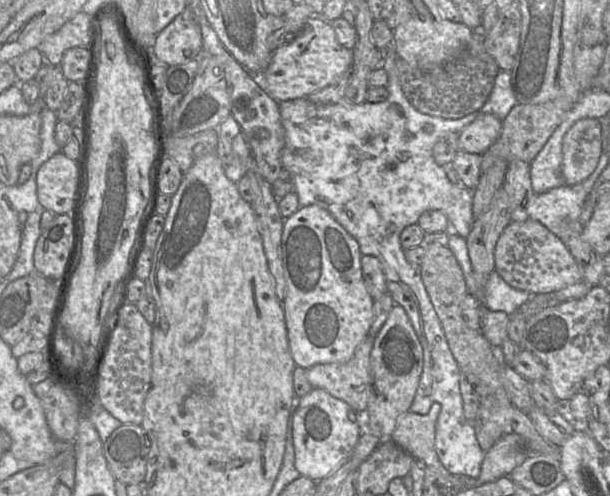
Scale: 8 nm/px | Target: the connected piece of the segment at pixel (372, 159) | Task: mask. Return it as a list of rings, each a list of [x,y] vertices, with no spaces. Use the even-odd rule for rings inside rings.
[[[394,45],[392,48],[381,48],[381,49],[385,50],[385,60],[382,68],[387,71],[389,77],[389,82],[386,87],[388,89],[389,96],[384,102],[380,103],[365,102],[362,104],[354,104],[344,98],[341,102],[332,105],[315,105],[311,103],[307,99],[307,97],[304,97],[280,103],[281,119],[285,129],[285,144],[281,154],[281,163],[282,167],[286,169],[291,175],[294,185],[294,192],[297,194],[300,207],[309,206],[309,205],[318,205],[326,209],[328,212],[332,214],[333,217],[336,218],[336,220],[344,227],[344,229],[351,236],[353,236],[353,238],[358,242],[359,249],[362,255],[375,256],[380,261],[386,278],[387,292],[392,296],[395,304],[403,307],[404,310],[406,311],[423,349],[423,370],[420,377],[418,389],[416,391],[413,403],[410,407],[410,412],[419,415],[424,415],[430,411],[434,403],[439,404],[440,411],[438,413],[435,423],[435,431],[436,431],[435,448],[441,464],[444,466],[444,468],[447,471],[449,471],[453,475],[466,476],[469,478],[477,479],[480,475],[481,464],[485,452],[481,449],[477,441],[473,423],[468,422],[463,413],[463,401],[460,392],[461,368],[456,362],[455,358],[453,357],[452,352],[450,351],[441,322],[434,310],[432,302],[428,296],[428,293],[422,281],[419,268],[412,266],[405,258],[405,253],[404,253],[405,250],[402,248],[400,244],[400,234],[405,227],[417,224],[418,219],[424,212],[432,210],[440,210],[447,216],[451,230],[456,235],[465,239],[470,234],[474,222],[476,220],[472,212],[473,190],[468,189],[463,185],[453,184],[448,179],[443,168],[440,165],[438,165],[435,161],[435,158],[433,156],[433,147],[440,138],[446,136],[447,134],[452,132],[461,133],[463,129],[466,128],[477,117],[479,112],[470,113],[460,119],[445,119],[441,117],[430,116],[419,112],[412,106],[412,104],[409,102],[409,100],[407,99],[407,97],[405,96],[402,90],[396,66],[397,57],[399,56],[394,48]]]

